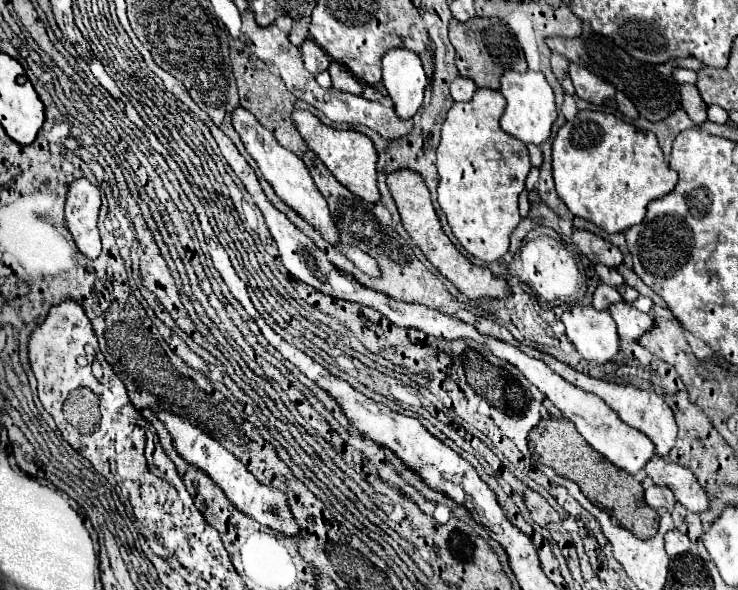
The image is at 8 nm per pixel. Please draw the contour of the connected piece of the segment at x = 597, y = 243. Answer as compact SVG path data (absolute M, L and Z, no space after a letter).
M574 229L572 231L572 243L596 265L608 265L608 267L618 267L622 263L622 253L616 245L608 243L606 239L584 231L584 229Z

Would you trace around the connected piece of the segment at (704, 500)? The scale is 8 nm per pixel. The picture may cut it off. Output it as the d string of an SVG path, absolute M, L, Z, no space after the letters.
M652 457L646 467L646 475L660 487L668 487L676 501L682 503L692 513L704 513L710 509L710 499L706 489L698 483L698 479L686 467L672 463L664 457Z

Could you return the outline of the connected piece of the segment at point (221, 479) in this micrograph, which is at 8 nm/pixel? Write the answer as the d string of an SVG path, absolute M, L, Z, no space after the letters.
M152 407L152 409L158 415L158 419L164 421L164 425L168 427L168 431L170 431L170 435L174 439L174 447L180 451L180 455L188 463L200 467L204 473L208 473L212 479L216 479L216 483L220 483L220 487L226 491L228 499L232 499L236 509L244 511L246 515L252 515L256 521L260 521L260 525L274 527L276 531L280 531L284 535L298 533L296 521L292 519L292 513L288 511L288 503L286 503L284 495L280 495L280 491L276 491L274 487L266 487L266 485L258 483L254 479L254 475L228 449L224 449L216 439L206 435L204 431L200 431L192 423L164 411L162 407Z

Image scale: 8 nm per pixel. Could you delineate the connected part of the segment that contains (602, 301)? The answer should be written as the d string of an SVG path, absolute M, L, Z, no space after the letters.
M600 283L598 289L596 289L596 293L594 293L594 303L592 303L592 307L594 307L596 311L608 311L610 305L622 303L622 301L624 301L624 299L622 299L622 295L616 291L616 287L610 287L610 285Z

